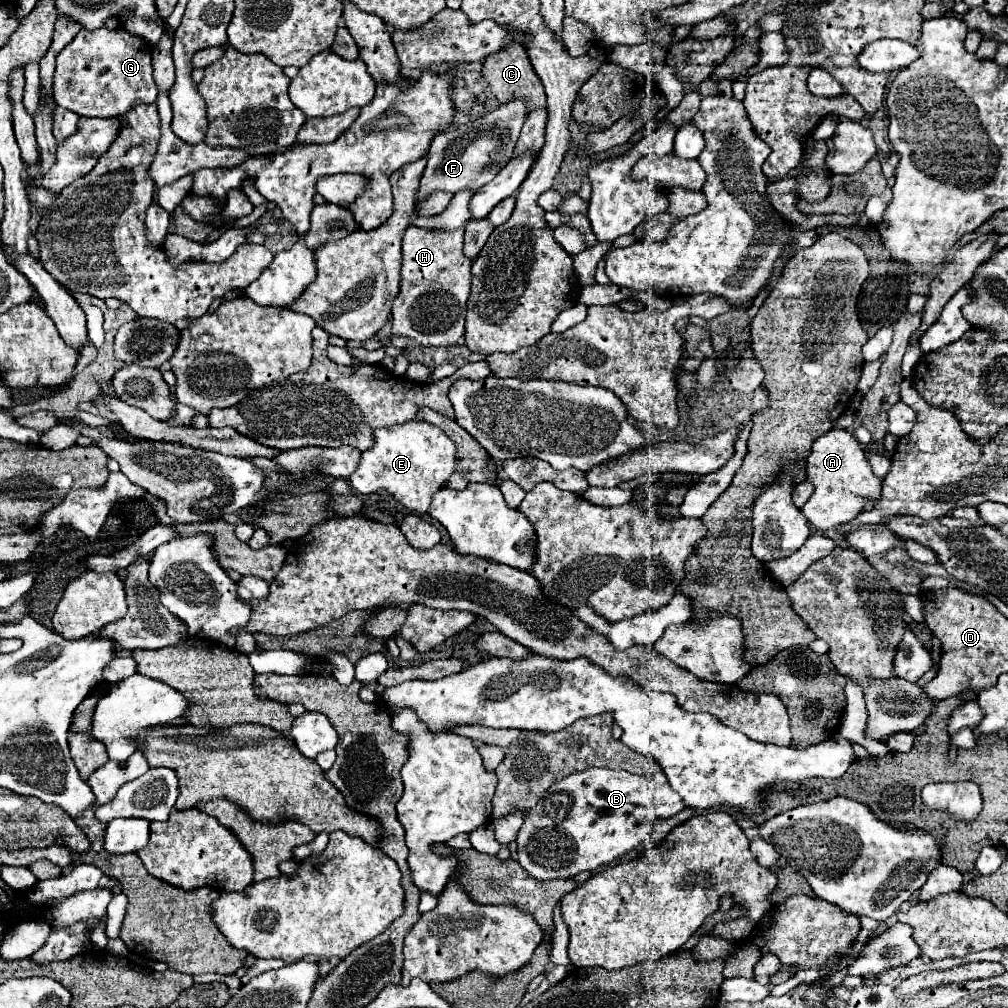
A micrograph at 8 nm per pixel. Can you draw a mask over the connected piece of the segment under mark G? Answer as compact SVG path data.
M96 29L78 33L56 57L56 103L82 117L120 117L134 103L154 103L158 89L152 79L152 47L124 29Z

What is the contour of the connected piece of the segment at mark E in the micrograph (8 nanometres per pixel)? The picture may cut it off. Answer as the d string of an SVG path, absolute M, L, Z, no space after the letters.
M412 421L390 429L374 431L374 445L362 453L358 469L350 475L350 487L358 493L388 491L394 499L416 513L426 513L430 497L444 487L456 471L456 447L452 439L438 427L426 421Z

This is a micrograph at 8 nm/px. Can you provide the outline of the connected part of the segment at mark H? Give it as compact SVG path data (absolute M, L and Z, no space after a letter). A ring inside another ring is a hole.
M408 225L402 239L402 271L400 293L392 303L392 333L406 335L420 345L456 345L464 335L466 301L470 295L470 261L462 253L464 227L458 231L436 231Z

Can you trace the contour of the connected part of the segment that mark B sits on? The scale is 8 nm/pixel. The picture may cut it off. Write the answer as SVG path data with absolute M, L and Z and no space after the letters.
M586 769L550 787L528 811L516 837L518 863L534 879L572 879L582 871L612 865L644 843L654 827L654 782L628 771Z

